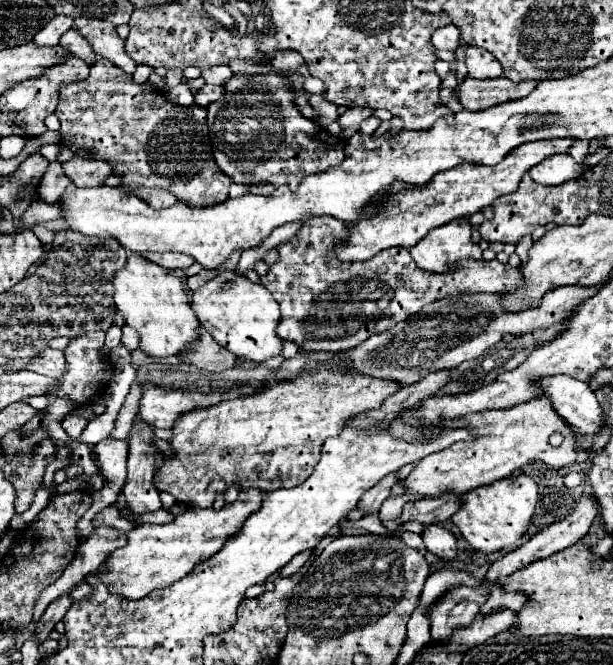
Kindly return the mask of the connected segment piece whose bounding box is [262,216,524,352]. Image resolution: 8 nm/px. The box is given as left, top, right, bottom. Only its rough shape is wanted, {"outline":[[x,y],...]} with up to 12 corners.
{"outline":[[334,216],[278,246],[262,284],[278,336],[338,352],[462,292],[512,292],[520,268],[464,258],[418,270],[408,250],[338,262]]}

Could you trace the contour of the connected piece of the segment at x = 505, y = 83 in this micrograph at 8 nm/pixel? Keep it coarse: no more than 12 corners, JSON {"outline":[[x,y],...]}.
{"outline":[[506,76],[466,78],[456,86],[466,110],[528,96],[538,82]]}

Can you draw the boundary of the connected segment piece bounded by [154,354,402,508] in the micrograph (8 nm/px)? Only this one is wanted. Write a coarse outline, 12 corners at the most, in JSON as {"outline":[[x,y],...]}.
{"outline":[[344,370],[180,414],[154,486],[184,506],[302,484],[402,384]]}

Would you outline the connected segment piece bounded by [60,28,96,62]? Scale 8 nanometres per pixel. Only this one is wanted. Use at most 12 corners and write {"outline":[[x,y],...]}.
{"outline":[[74,28],[60,38],[72,56],[94,62],[96,54]]}

